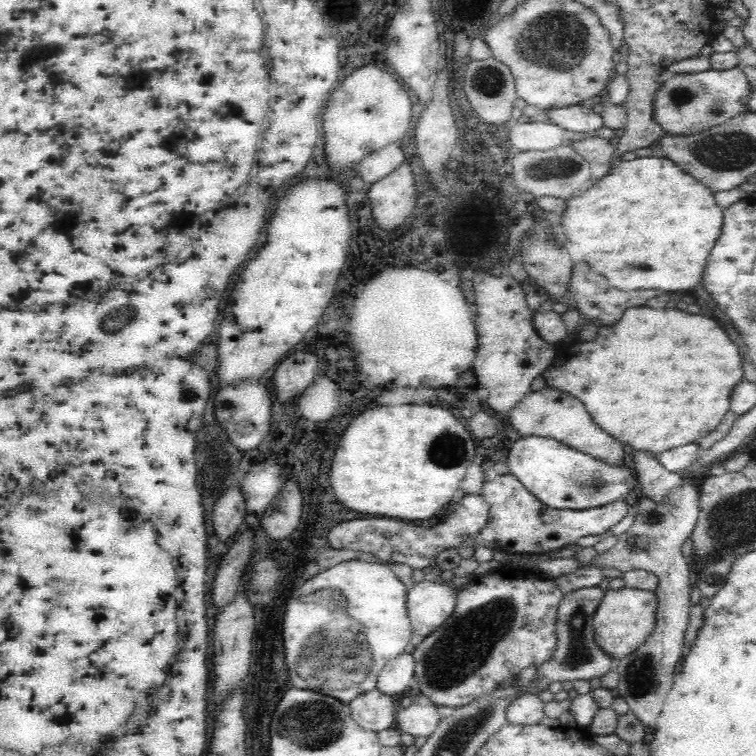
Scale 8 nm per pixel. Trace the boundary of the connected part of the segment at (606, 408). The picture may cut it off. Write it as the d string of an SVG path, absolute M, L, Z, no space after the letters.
M648 306L628 308L628 310L624 310L622 318L616 324L599 326L597 334L598 336L594 340L578 340L563 347L561 352L556 353L549 367L545 368L543 377L548 388L563 390L584 403L597 426L622 444L630 444L633 450L647 450L657 455L678 446L696 443L696 440L710 432L724 418L724 415L729 411L730 393L734 385L740 380L744 380L744 360L740 357L738 347L728 338L728 334L720 328L720 324L716 320L700 314L686 314L682 310L662 310L662 308L648 308Z

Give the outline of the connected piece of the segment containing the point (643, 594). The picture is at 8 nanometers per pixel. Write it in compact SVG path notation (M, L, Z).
M620 588L606 590L593 615L593 640L603 650L617 661L632 654L638 646L644 644L648 635L656 626L657 597L654 590L639 588Z

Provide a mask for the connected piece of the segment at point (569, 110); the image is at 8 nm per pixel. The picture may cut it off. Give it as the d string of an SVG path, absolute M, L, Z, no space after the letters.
M574 105L567 107L552 107L545 109L547 122L561 126L564 130L572 130L572 132L589 132L599 129L603 126L602 117L582 105Z

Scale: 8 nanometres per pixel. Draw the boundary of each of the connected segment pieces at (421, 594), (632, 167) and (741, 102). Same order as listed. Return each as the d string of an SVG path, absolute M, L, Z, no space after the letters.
M431 577L415 582L407 590L407 611L413 631L420 636L428 636L434 632L453 612L457 593L445 585L436 583Z
M652 155L620 161L617 166L610 168L606 176L603 176L597 182L594 182L592 186L587 188L584 194L582 193L579 197L572 196L568 199L566 211L560 217L559 222L562 232L564 232L566 238L568 238L566 247L572 258L572 266L576 266L576 264L581 261L588 262L594 272L606 276L608 282L610 282L614 288L618 288L618 290L638 290L640 286L642 286L642 288L648 288L648 286L644 286L644 282L660 282L660 280L664 282L664 280L666 280L666 284L670 282L670 288L666 286L666 290L672 290L672 292L691 291L690 288L694 288L694 286L700 282L700 276L702 276L702 272L704 272L704 268L706 268L708 252L712 250L712 244L718 240L716 236L720 236L720 233L722 233L724 208L720 208L716 205L714 194L715 192L711 188L702 184L697 178L688 174L669 158Z
M738 66L728 70L709 69L696 73L674 73L655 92L653 119L661 125L665 133L678 136L696 134L748 111L750 93L751 86L747 76Z

